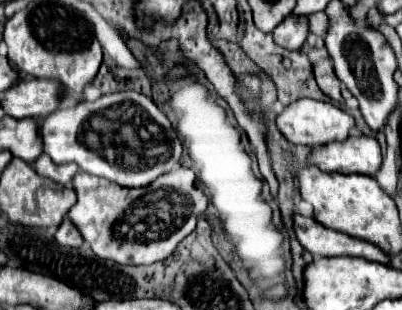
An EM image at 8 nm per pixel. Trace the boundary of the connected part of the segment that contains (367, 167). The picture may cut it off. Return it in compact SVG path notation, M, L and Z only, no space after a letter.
M351 135L343 143L323 145L321 151L313 151L311 163L323 171L337 173L361 173L375 177L381 169L381 145L375 137Z

